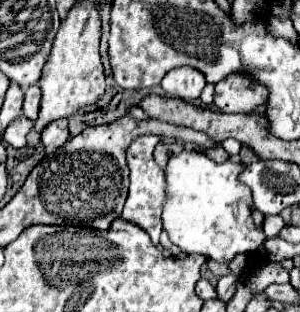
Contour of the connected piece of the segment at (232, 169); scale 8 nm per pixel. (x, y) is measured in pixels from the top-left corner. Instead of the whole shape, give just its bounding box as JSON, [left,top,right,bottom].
[163,149,263,263]

